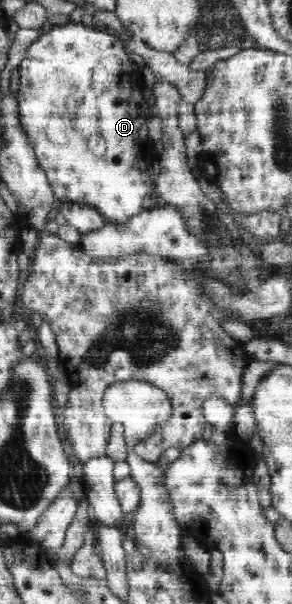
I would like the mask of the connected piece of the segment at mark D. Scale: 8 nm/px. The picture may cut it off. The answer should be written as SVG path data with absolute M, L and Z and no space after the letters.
M69 21L60 26L54 25L48 31L44 31L25 52L25 56L19 67L19 116L22 128L29 137L30 145L33 145L38 165L46 172L55 199L74 201L80 205L96 208L104 216L106 223L125 224L131 217L138 215L144 208L144 197L154 188L155 182L150 179L148 167L156 160L154 154L155 142L148 136L148 119L155 114L154 108L142 95L142 67L136 65L128 57L122 40L117 35L107 33L99 28L84 26L81 22Z

